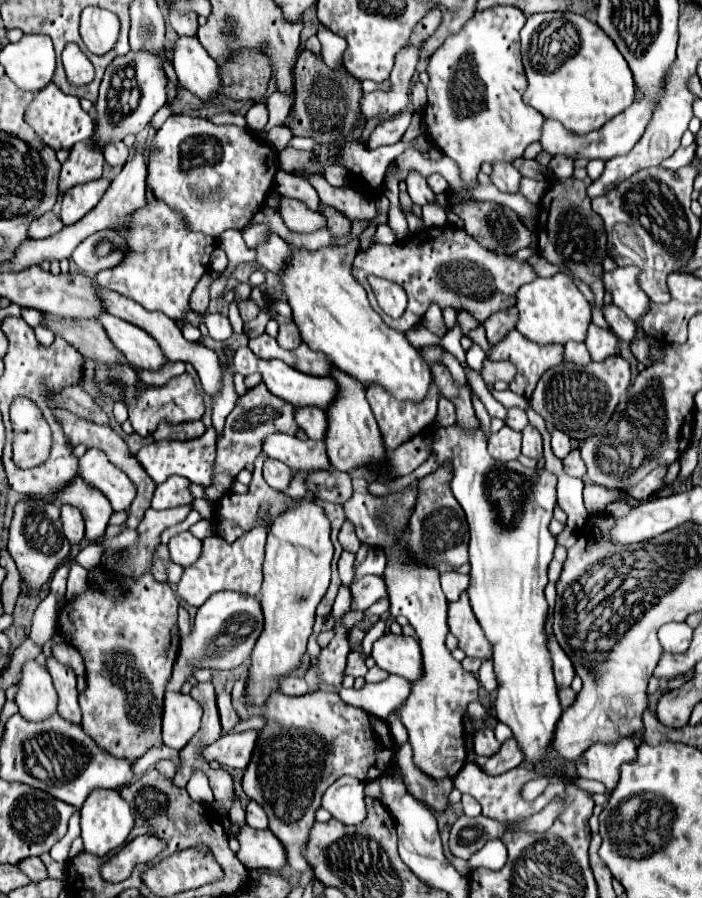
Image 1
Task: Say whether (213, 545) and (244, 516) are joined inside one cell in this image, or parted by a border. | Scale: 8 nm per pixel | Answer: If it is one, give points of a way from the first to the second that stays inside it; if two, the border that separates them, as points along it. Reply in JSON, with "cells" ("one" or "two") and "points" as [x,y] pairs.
{"cells":"two","points":[[215,533],[226,542],[234,543],[244,532],[248,532],[249,529],[253,528],[253,525],[257,524],[257,513],[260,506],[267,501]]}

